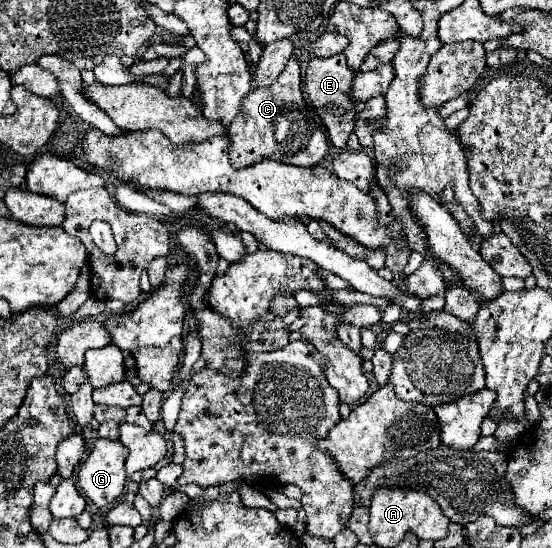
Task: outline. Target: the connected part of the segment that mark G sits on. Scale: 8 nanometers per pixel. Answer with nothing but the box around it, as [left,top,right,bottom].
[78,440,126,508]

